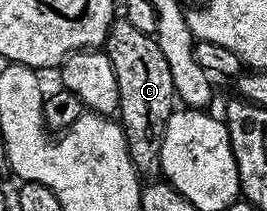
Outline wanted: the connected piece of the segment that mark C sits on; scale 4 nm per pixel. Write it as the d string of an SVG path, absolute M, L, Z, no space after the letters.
M125 19L111 22L107 33L105 51L113 63L117 75L119 92L119 112L117 120L123 127L126 149L142 178L153 179L161 172L161 146L165 139L165 127L177 108L177 98L173 87L173 75L169 75L169 63L161 55L161 47L150 33L137 31L133 23Z

